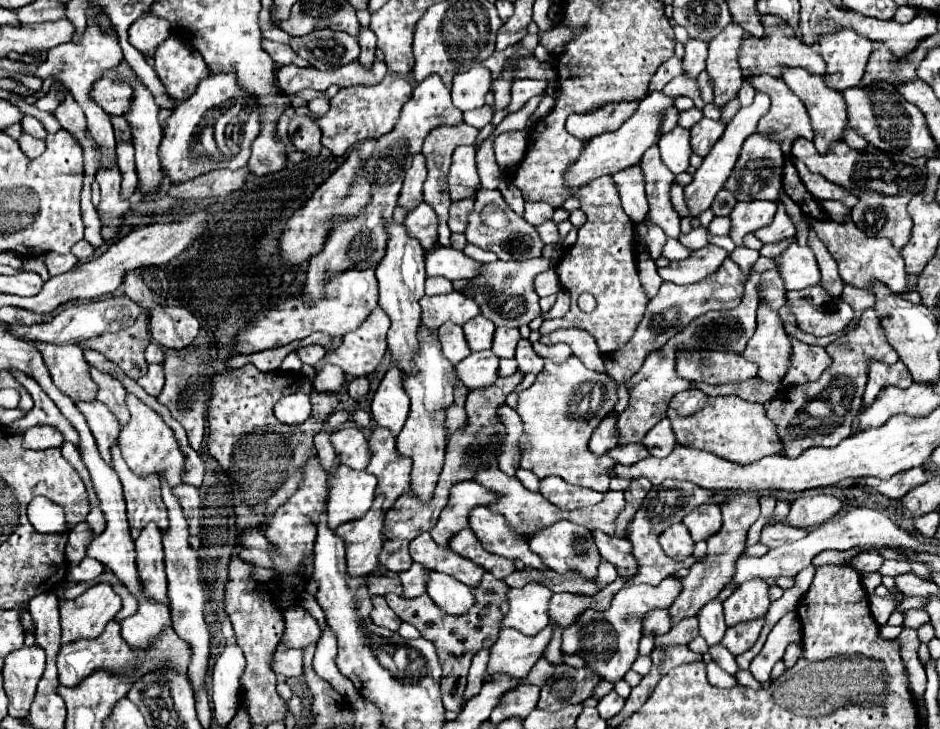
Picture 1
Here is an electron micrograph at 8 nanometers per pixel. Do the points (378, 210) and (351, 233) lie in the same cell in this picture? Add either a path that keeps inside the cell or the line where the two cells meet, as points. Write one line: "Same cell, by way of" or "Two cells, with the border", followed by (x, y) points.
Same cell, by way of (362, 218)

